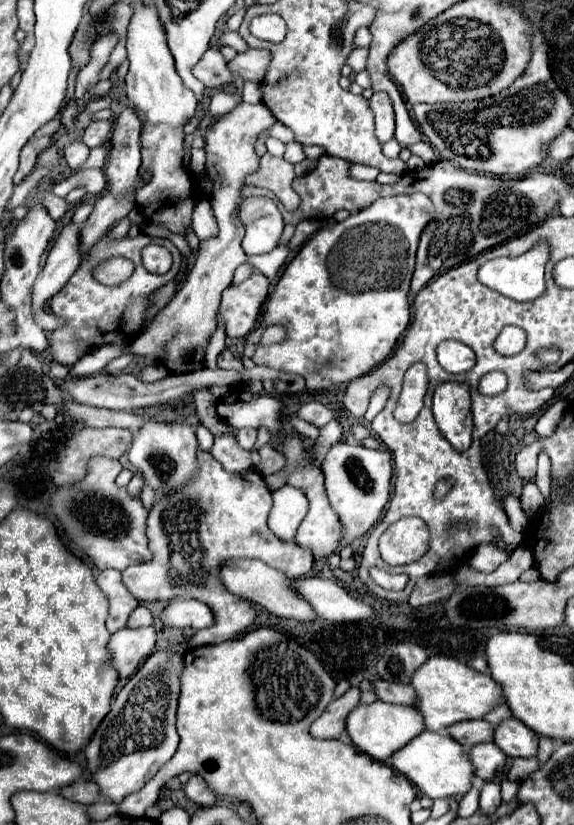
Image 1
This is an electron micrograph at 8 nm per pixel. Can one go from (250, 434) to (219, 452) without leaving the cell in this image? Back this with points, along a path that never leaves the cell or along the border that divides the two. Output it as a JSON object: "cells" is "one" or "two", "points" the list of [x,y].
{"cells":"two","points":[[235,434],[238,445],[240,445],[240,447],[242,447],[242,449],[245,449],[246,451],[253,452]]}

